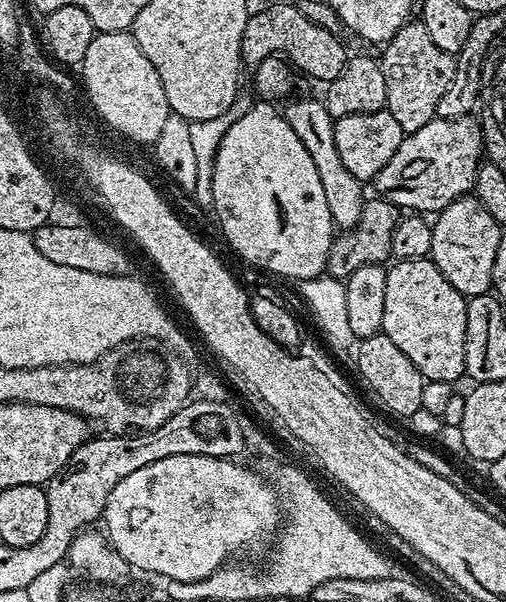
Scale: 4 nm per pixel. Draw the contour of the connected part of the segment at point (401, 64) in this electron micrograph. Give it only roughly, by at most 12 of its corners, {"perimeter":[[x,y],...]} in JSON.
{"perimeter":[[419,19],[386,42],[386,109],[404,134],[435,120],[456,58]]}

